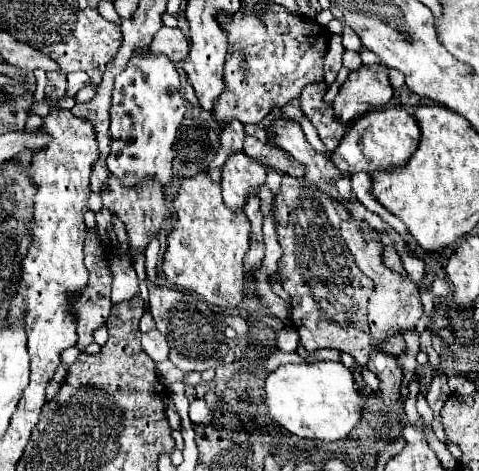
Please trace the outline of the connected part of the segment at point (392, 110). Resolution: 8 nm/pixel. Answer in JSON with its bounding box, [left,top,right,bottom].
[331,107,419,173]

